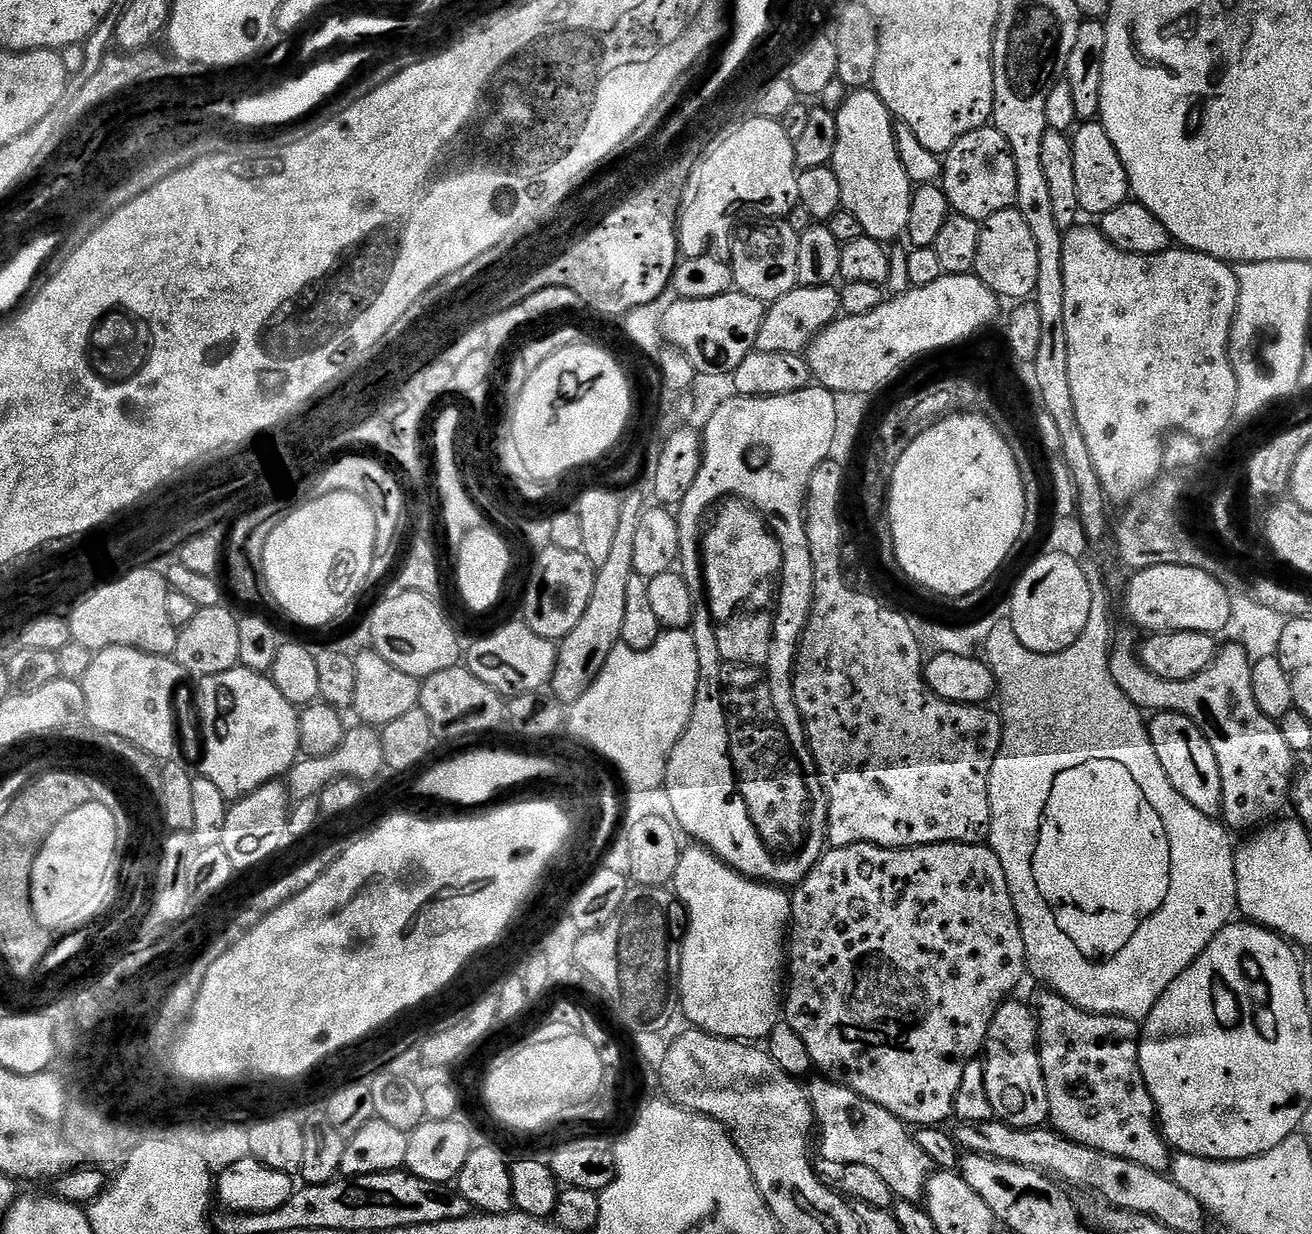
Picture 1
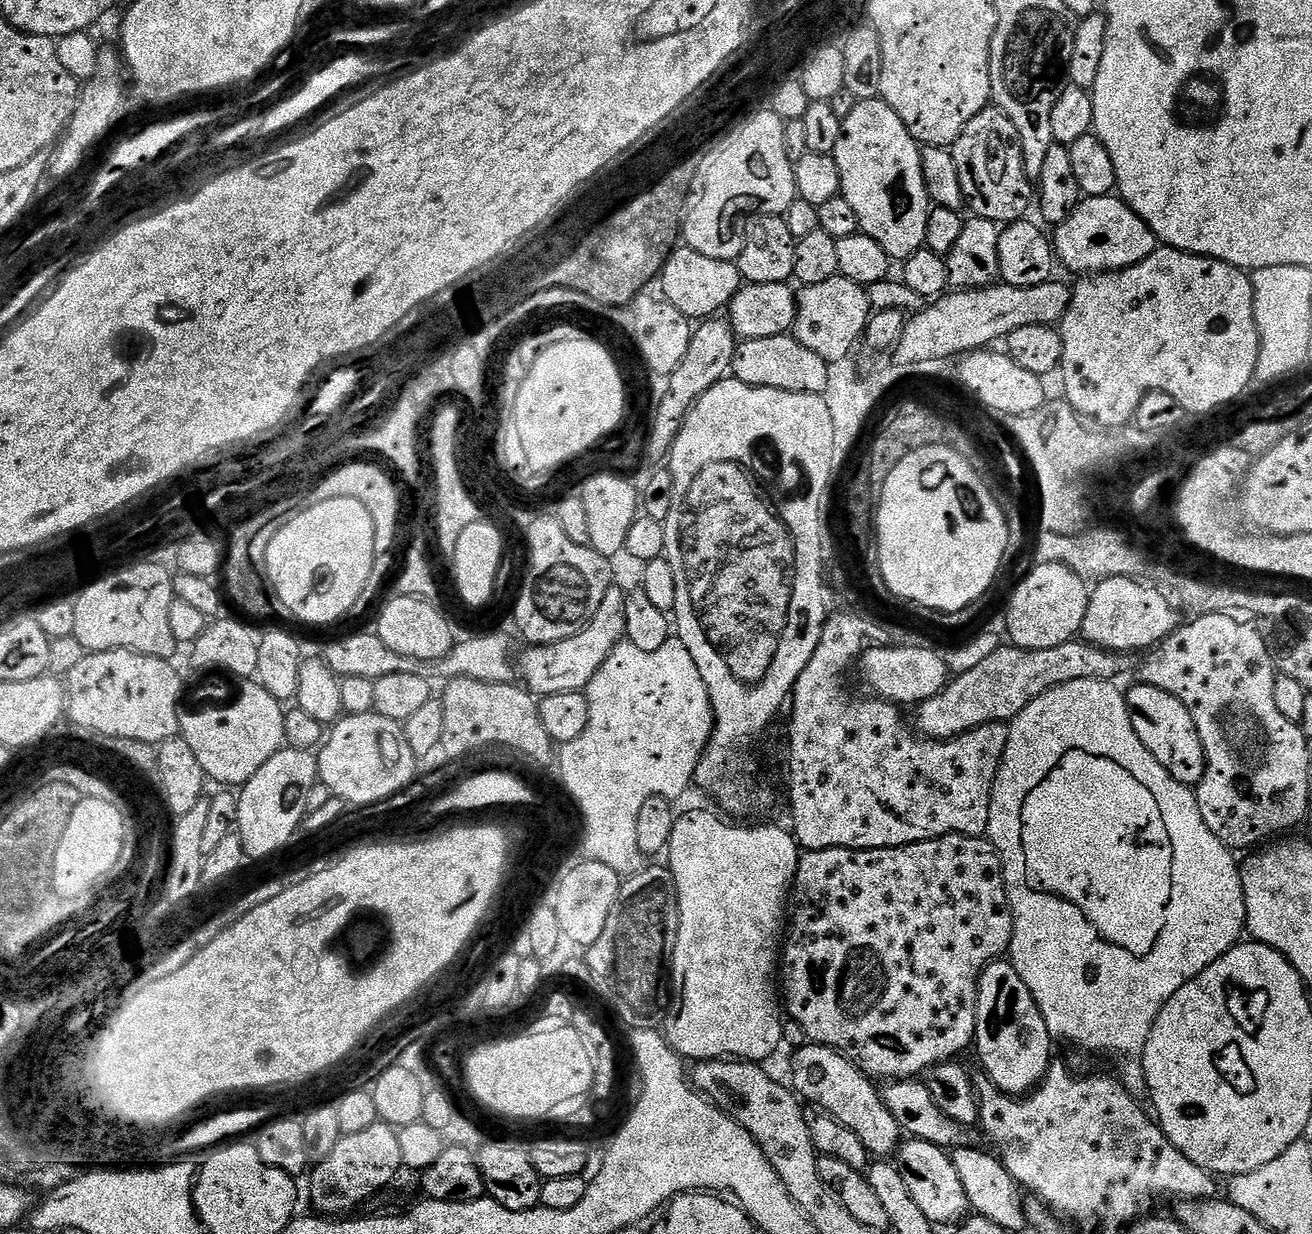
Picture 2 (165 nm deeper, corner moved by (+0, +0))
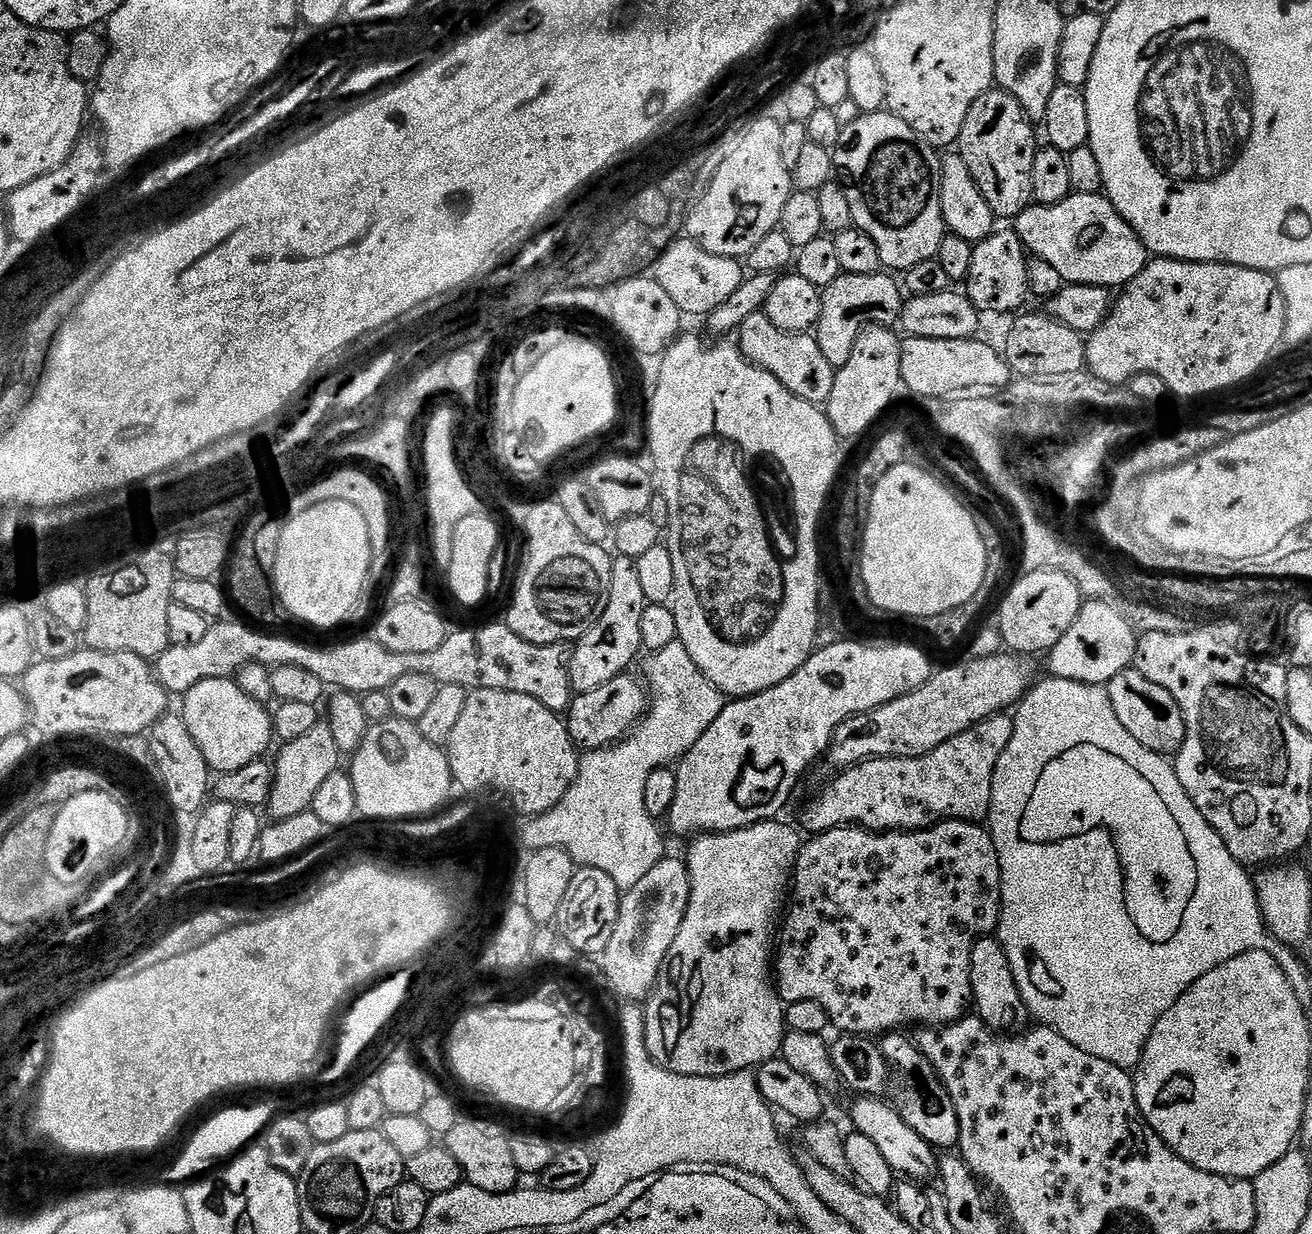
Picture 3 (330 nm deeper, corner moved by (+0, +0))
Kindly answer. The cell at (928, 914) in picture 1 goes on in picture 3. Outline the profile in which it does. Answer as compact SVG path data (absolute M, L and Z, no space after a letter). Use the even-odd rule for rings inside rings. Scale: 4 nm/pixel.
M944 820L940 824L935 824L933 828L922 828L919 832L869 832L867 828L857 828L855 826L845 826L843 828L831 828L828 832L822 832L811 837L812 840L803 845L799 856L796 858L796 867L794 869L794 883L790 888L790 904L792 900L792 909L787 912L782 920L782 927L778 932L778 951L774 956L774 983L780 993L780 999L785 1005L794 1002L816 1002L822 1006L822 1010L828 1015L831 1027L837 1028L835 1031L840 1034L850 1036L866 1036L869 1038L879 1037L885 1032L893 1030L907 1029L907 1024L916 1024L915 1026L939 1026L942 1024L952 1024L956 1020L961 1020L969 1011L970 1001L972 999L972 983L970 982L970 954L976 941L982 936L991 936L1000 926L1000 863L996 847L992 841L987 827L971 820Z

